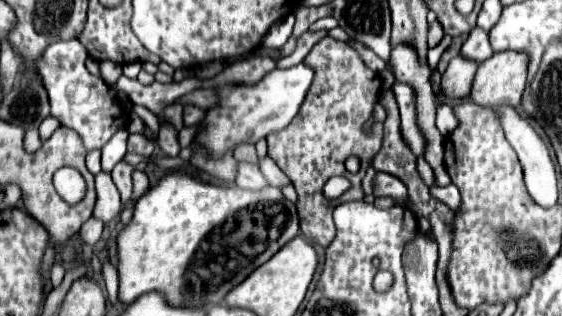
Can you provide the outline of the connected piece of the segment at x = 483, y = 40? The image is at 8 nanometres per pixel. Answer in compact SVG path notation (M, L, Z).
M473 28L469 32L469 38L465 40L463 48L461 48L461 54L475 60L475 62L483 62L487 58L493 56L493 48L491 48L491 42L489 42L489 32L485 32L483 28Z

